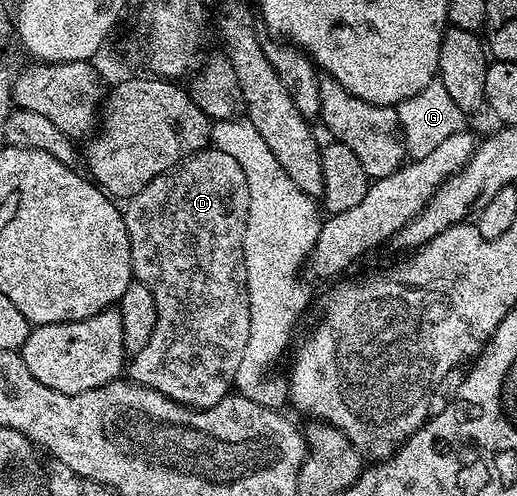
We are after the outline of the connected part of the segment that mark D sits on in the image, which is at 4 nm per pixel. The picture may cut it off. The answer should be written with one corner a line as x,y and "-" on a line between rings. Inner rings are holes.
208,145
195,155
190,155
178,167
158,175
141,193
126,200
123,220
129,233
131,246
131,273
138,282
144,283
153,293
153,301
157,301
157,325
153,325
153,337
149,337
149,345
141,349
129,363
129,379
133,383
141,383
144,387
161,393
185,407
198,409
217,405
226,395
232,394
237,368
241,365
241,357
245,354
245,345
249,345
249,289
247,288
247,270
245,269
245,229
247,228
247,210
249,209
249,181
245,181
245,172
241,165
229,157
229,153
221,153
213,145

